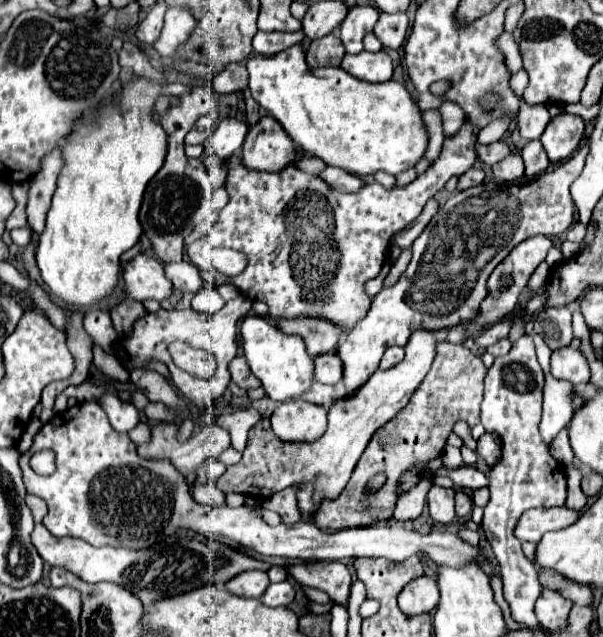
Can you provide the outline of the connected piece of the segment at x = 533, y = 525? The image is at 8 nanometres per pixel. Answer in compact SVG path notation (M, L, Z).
M568 506L556 508L532 508L526 510L516 526L516 538L522 542L538 542L546 532L560 530L578 520L580 512Z

